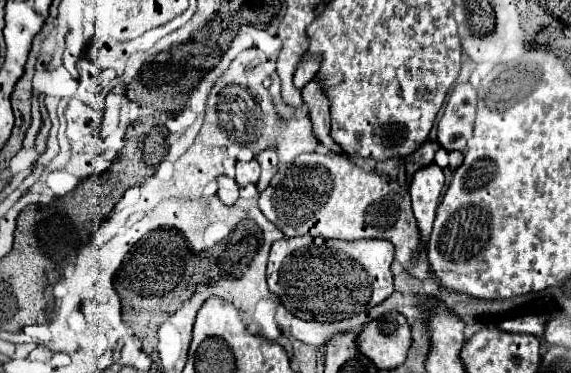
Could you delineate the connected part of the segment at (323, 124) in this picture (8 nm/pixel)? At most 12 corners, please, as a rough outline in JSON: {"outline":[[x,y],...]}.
{"outline":[[319,78],[305,84],[301,94],[323,146],[341,154],[329,136],[329,98]]}

